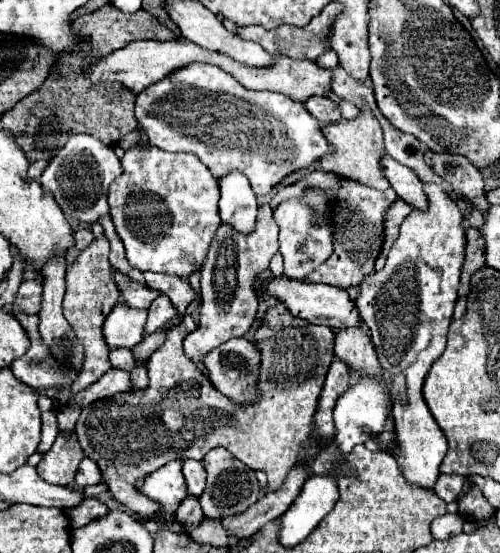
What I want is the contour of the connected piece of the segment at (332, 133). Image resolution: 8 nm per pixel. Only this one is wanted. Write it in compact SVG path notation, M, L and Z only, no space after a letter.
M368 106L360 108L360 114L352 120L340 120L340 122L330 122L330 124L322 126L322 134L324 134L324 138L328 138L328 144L334 148L332 154L326 154L324 158L320 158L322 170L336 172L344 178L358 180L376 190L390 188L390 184L386 182L386 176L380 168L380 158L384 156L382 128L378 124L378 120L372 116Z

